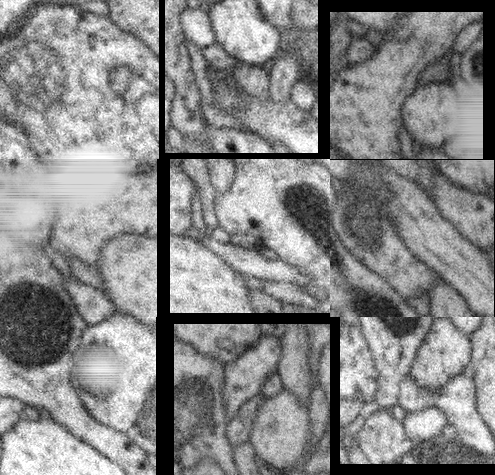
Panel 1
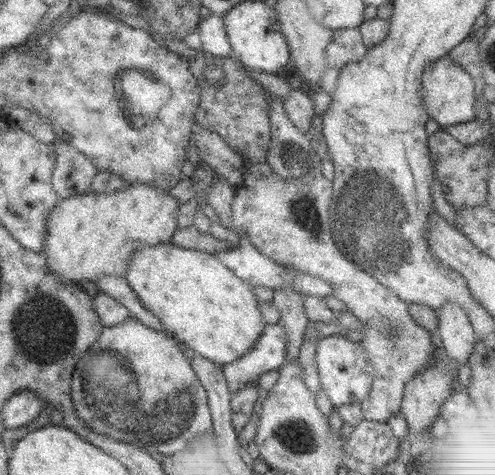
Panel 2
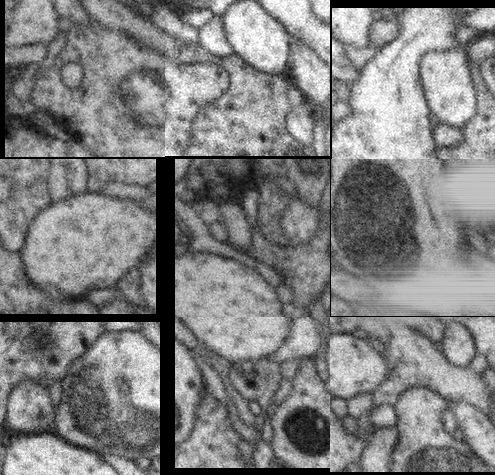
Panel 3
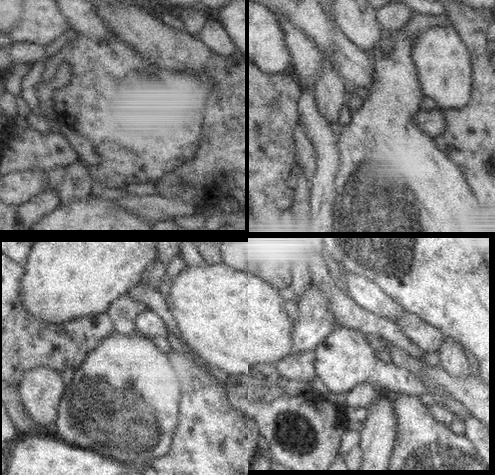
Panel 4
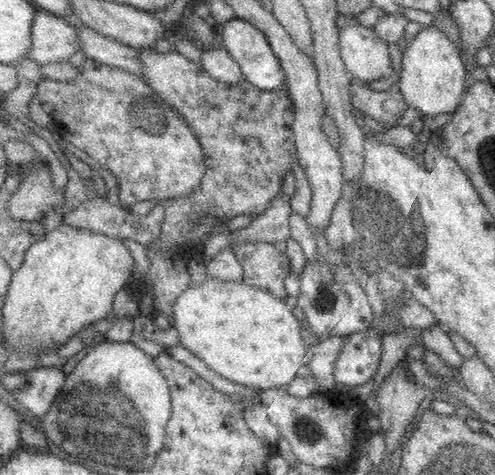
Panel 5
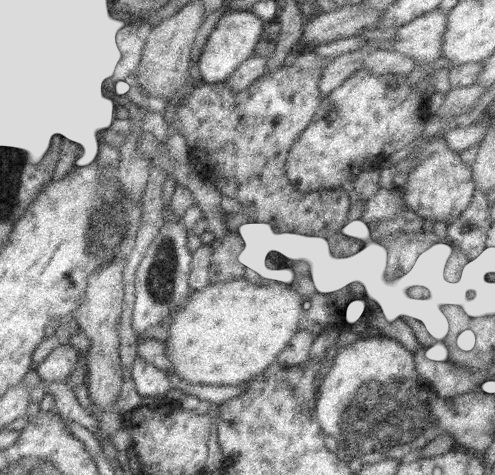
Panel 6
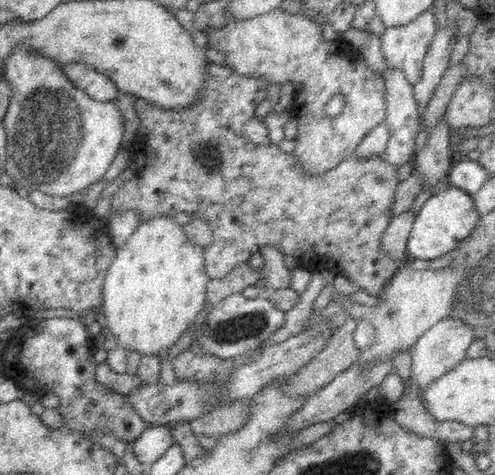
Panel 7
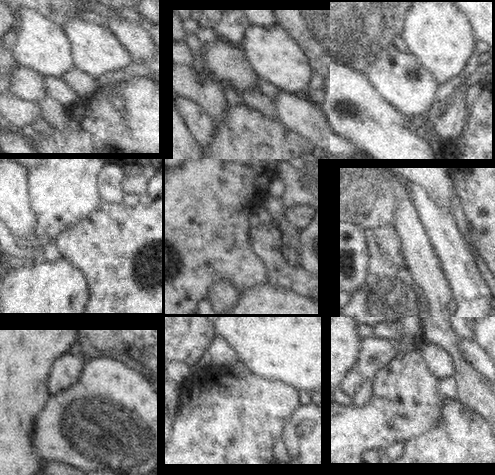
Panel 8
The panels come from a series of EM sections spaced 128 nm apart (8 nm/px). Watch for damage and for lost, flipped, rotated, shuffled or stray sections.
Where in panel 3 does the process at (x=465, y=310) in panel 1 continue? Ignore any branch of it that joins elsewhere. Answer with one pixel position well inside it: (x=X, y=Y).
(x=460, y=348)

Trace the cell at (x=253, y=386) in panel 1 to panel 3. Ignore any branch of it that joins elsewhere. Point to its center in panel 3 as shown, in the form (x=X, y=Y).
(x=306, y=329)

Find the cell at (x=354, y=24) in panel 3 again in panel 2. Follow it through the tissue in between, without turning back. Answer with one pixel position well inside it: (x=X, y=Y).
(x=335, y=4)

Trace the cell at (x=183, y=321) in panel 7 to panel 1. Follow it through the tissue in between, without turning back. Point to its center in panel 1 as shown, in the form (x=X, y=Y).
(x=183, y=282)

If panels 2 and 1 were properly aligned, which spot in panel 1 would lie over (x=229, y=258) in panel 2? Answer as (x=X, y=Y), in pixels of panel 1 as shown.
(x=234, y=253)

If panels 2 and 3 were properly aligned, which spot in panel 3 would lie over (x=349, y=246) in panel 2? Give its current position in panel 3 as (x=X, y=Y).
(x=349, y=245)

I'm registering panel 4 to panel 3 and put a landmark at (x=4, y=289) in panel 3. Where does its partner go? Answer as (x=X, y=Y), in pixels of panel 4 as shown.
(x=14, y=296)

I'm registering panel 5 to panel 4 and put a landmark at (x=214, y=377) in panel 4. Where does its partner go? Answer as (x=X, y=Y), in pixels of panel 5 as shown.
(x=207, y=382)

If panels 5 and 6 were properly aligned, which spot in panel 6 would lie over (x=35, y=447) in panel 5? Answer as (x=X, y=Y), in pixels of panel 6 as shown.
(x=453, y=438)

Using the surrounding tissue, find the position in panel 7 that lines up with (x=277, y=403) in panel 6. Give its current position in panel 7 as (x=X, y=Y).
(x=79, y=237)

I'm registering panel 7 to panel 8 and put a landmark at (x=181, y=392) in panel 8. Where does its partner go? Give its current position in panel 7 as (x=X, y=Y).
(x=74, y=210)

